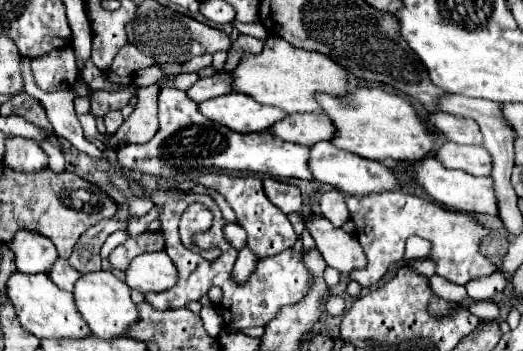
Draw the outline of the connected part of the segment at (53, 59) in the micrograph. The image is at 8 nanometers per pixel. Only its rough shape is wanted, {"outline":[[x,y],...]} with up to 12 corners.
{"outline":[[69,46],[33,58],[46,92],[71,88],[78,76]]}

